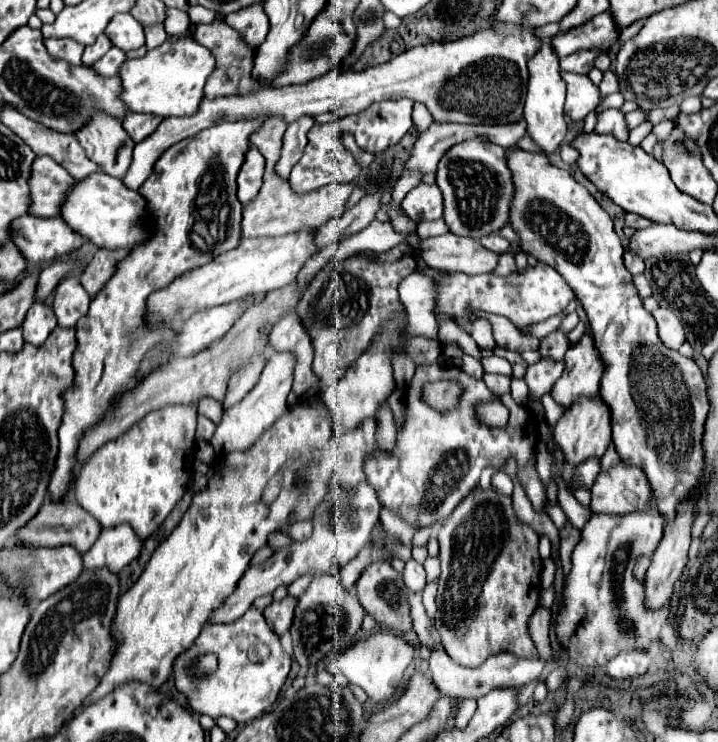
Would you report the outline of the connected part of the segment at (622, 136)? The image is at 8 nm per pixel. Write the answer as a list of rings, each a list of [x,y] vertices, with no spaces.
[[[607,109],[597,117],[595,133],[607,133],[617,137],[619,141],[627,141],[629,131],[625,125],[625,115],[619,109]]]

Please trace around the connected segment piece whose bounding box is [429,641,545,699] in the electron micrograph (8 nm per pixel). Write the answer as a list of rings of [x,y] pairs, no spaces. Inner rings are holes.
[[[437,641],[429,659],[429,671],[433,675],[435,685],[439,685],[439,689],[443,691],[443,695],[447,697],[463,697],[463,699],[479,699],[481,695],[487,695],[487,691],[495,689],[495,687],[505,687],[505,685],[525,685],[540,679],[545,663],[541,657],[536,660],[525,660],[509,652],[503,652],[499,655],[492,656],[487,659],[487,663],[483,667],[477,669],[465,669],[461,665],[457,665],[455,661],[451,661],[451,657],[443,651],[443,645]]]

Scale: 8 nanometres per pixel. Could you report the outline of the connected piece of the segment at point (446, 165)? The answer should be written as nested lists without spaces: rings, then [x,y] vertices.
[[[479,139],[451,147],[451,151],[447,151],[439,161],[437,185],[445,199],[443,219],[451,233],[479,239],[501,231],[509,223],[515,183],[503,147]]]

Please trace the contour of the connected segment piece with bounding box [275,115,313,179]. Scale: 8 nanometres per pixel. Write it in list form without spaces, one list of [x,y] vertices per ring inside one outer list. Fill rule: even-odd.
[[[305,115],[303,119],[291,123],[285,131],[285,137],[283,137],[283,149],[281,149],[281,159],[275,167],[275,171],[289,179],[289,171],[291,167],[299,161],[299,157],[303,155],[303,149],[307,145],[307,131],[313,127],[313,117]]]

